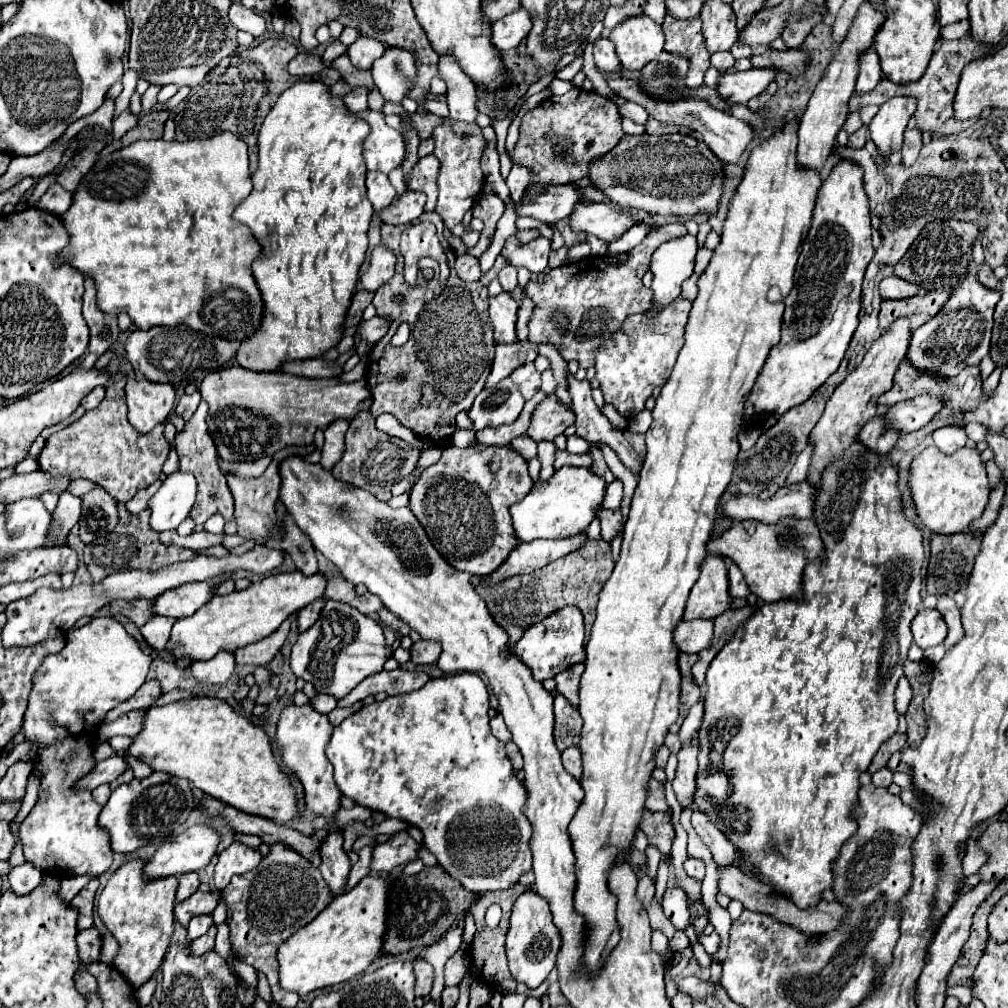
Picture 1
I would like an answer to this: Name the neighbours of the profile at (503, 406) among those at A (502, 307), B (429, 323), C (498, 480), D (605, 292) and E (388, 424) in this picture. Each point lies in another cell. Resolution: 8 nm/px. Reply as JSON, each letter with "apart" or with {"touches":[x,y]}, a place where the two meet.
{"A":"apart","B":{"touches":[473,401]},"C":"apart","D":{"touches":[496,385]},"E":"apart"}

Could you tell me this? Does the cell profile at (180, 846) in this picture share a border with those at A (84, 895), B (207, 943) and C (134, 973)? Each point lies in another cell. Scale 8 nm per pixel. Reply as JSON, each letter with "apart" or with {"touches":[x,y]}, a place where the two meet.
{"A":"apart","B":"apart","C":{"touches":[156,877]}}

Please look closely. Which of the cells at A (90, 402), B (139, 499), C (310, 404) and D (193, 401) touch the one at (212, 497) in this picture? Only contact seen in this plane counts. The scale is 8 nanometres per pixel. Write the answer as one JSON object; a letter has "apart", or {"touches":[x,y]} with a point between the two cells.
{"A":"apart","B":"apart","C":{"touches":[207,425]},"D":{"touches":[194,412]}}

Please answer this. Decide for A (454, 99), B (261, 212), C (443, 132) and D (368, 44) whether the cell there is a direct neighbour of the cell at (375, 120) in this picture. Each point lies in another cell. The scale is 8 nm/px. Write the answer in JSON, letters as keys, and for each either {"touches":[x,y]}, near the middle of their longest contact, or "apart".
{"A":"apart","B":{"touches":[364,139]},"C":"apart","D":"apart"}

